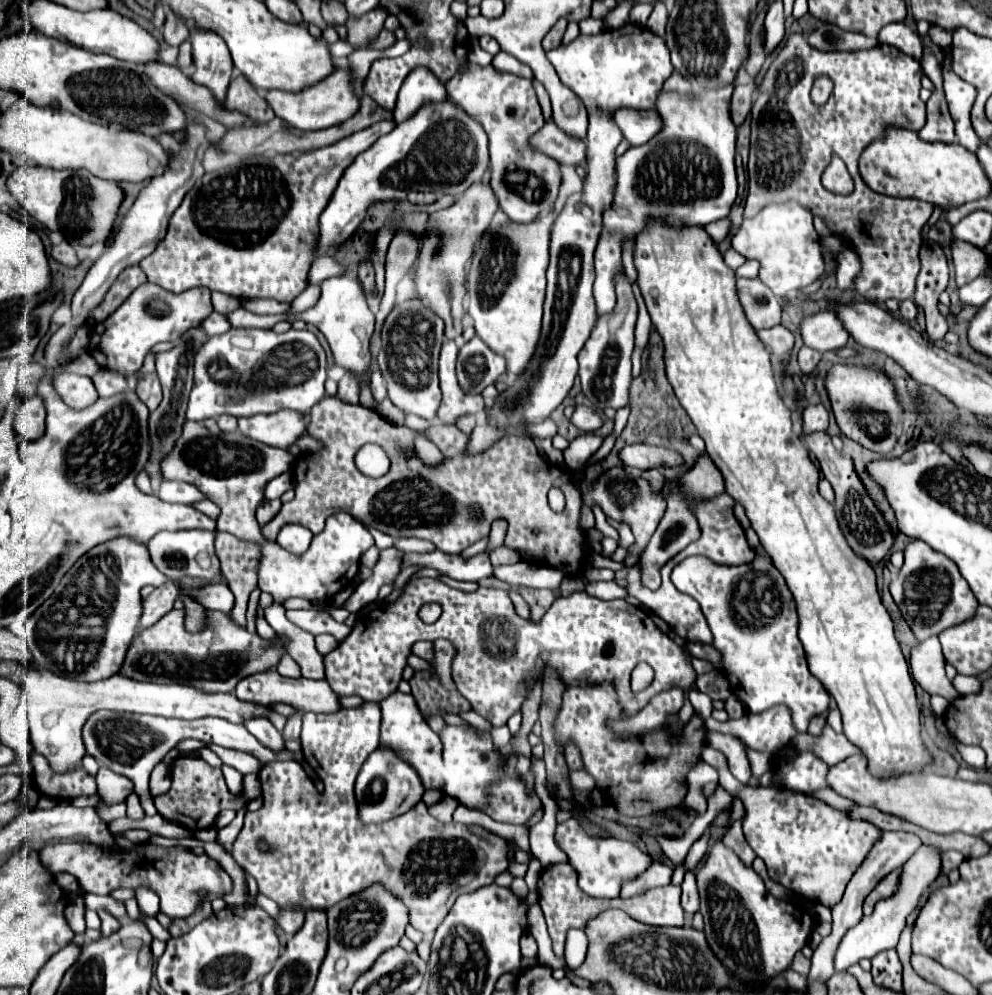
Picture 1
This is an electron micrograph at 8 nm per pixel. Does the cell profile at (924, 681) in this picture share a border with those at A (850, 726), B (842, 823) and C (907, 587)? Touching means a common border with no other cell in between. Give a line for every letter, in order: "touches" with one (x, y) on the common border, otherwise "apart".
A: touches (909, 670)
B: apart
C: touches (927, 639)

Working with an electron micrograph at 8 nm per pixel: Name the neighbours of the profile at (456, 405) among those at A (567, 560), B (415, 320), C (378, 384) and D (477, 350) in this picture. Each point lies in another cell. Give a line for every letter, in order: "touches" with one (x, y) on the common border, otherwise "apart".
A: touches (444, 424)
B: touches (439, 380)
C: apart
D: touches (457, 377)

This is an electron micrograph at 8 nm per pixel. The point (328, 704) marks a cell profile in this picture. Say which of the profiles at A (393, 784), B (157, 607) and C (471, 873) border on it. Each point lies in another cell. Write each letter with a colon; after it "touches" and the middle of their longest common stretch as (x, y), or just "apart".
A: apart
B: apart
C: touches (322, 712)

